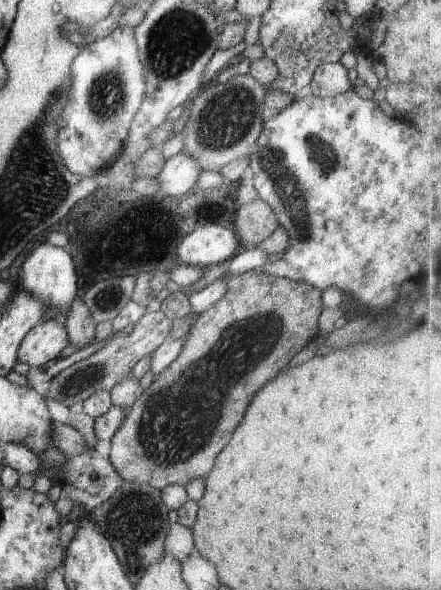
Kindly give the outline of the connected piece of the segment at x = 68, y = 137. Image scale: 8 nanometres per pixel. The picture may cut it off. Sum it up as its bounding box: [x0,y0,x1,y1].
[58,27,144,184]

